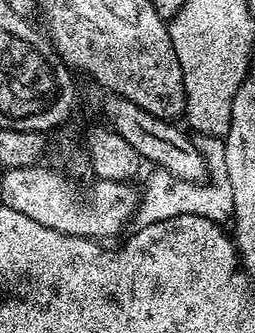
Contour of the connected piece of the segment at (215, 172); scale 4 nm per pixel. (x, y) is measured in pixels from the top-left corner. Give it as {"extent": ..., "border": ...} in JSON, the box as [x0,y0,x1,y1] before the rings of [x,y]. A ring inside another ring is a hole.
{"extent":[134,135,234,227],"border":[[[202,135],[195,140],[197,149],[204,154],[204,166],[207,178],[212,178],[209,183],[205,181],[182,181],[159,169],[153,170],[152,176],[142,186],[140,204],[136,210],[134,220],[136,227],[154,225],[154,221],[166,221],[170,217],[179,215],[201,215],[210,221],[221,225],[227,224],[234,215],[234,197],[230,189],[230,181],[226,173],[226,149],[223,138],[215,135]]]}

